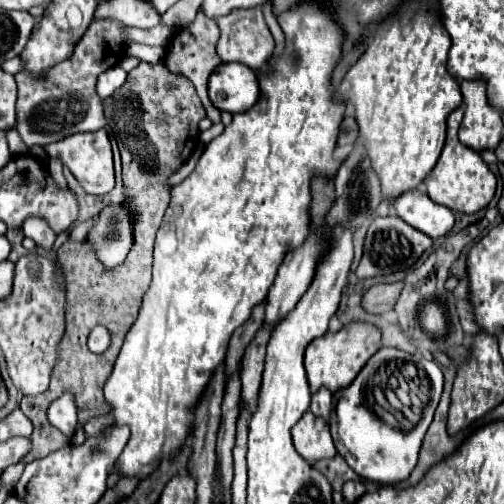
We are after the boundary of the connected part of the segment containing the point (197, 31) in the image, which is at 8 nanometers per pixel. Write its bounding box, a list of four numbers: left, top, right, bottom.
[165,9,221,123]

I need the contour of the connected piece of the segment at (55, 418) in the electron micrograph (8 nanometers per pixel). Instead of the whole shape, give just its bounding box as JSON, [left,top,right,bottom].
[49,393,77,439]

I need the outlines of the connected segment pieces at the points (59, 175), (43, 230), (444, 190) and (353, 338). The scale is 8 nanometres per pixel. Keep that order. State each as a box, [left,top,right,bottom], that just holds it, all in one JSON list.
[[48,158,67,187],[23,217,55,249],[425,107,497,215],[305,321,381,393]]

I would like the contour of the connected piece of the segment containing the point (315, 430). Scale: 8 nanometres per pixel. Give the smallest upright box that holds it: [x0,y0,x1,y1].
[291,411,337,463]

